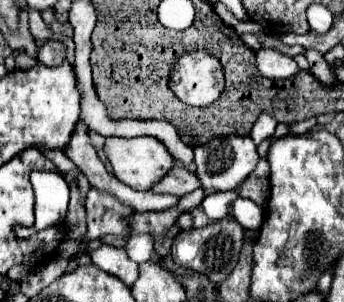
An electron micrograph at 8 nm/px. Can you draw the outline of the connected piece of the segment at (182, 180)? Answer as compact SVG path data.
M176 165L172 169L172 173L168 173L168 177L164 177L162 181L158 181L152 191L154 193L168 193L168 195L188 195L192 193L194 189L200 187L200 179L196 175L196 171L192 169L186 169L182 165Z

